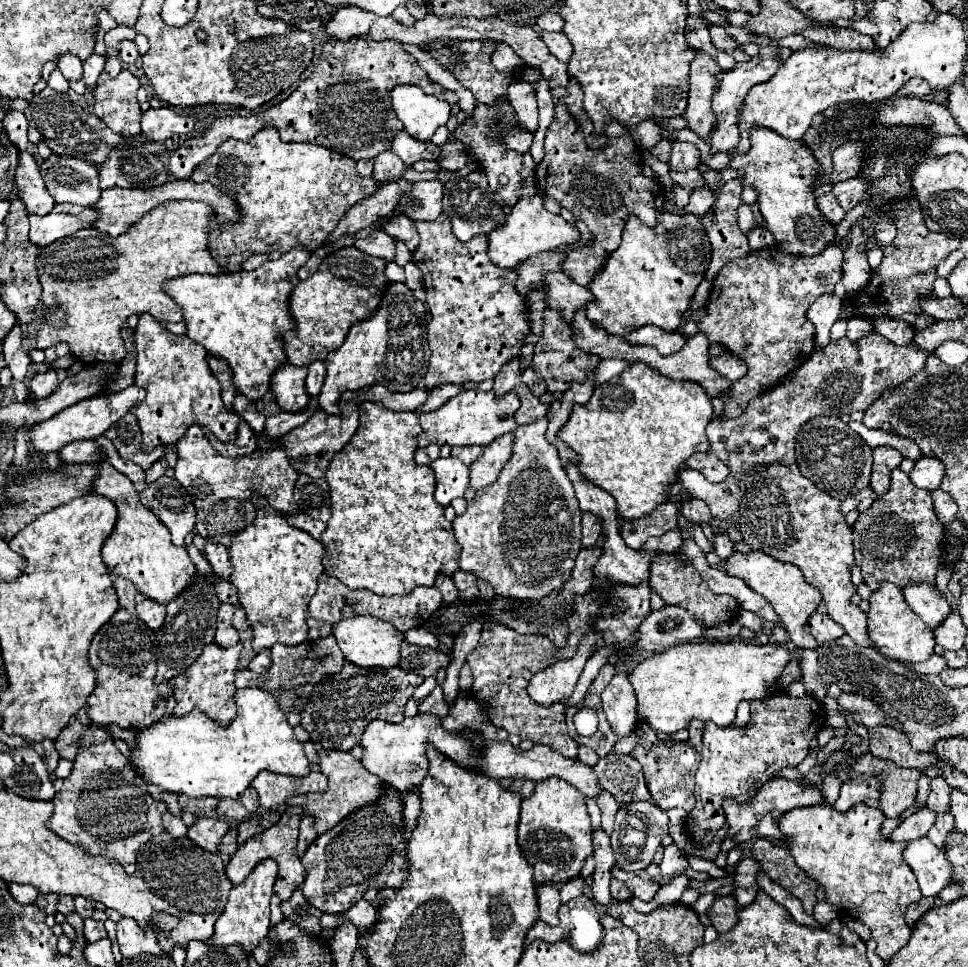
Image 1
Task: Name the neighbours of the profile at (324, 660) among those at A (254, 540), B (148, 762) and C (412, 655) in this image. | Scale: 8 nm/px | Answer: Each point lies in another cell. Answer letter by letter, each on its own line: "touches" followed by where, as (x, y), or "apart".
A: touches (288, 645)
B: touches (266, 691)
C: apart

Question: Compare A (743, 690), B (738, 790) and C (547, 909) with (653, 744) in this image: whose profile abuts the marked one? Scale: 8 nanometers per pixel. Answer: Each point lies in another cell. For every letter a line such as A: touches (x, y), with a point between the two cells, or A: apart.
A: touches (649, 724)
B: touches (694, 786)
C: apart

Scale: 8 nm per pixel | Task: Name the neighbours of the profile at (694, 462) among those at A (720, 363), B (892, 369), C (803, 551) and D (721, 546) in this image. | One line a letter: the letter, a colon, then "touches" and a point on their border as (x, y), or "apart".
A: apart
B: touches (721, 460)
C: touches (704, 476)
D: apart

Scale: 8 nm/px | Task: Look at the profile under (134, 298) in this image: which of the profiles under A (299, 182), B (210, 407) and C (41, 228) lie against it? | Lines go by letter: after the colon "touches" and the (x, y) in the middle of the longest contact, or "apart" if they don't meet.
A: touches (209, 247)
B: touches (150, 315)
C: touches (67, 235)

